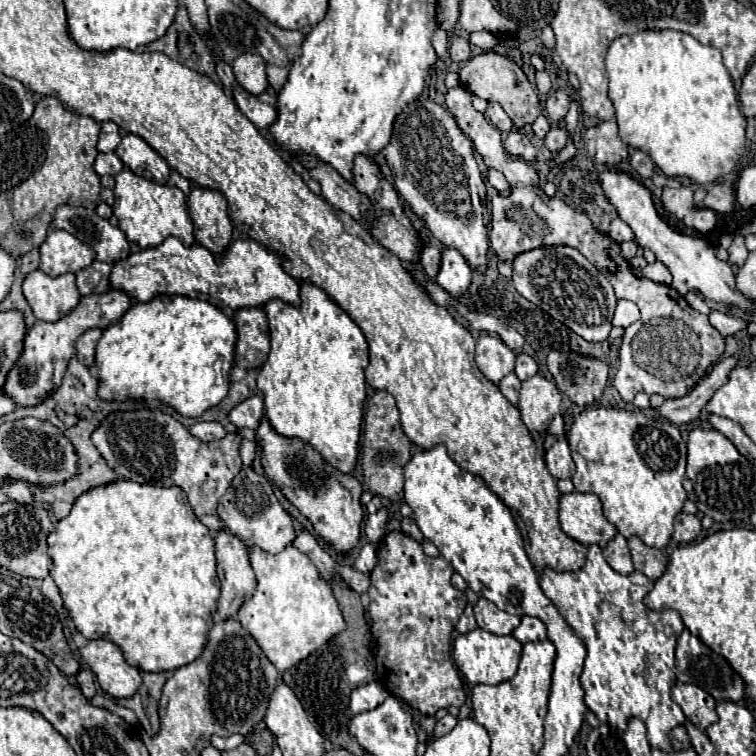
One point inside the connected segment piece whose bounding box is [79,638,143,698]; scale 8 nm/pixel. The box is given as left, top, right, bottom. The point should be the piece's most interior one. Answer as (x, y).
(117, 678)

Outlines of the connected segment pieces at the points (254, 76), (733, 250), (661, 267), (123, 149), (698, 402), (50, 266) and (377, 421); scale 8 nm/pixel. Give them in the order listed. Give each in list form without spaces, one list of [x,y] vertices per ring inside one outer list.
[[[239,54],[233,60],[233,72],[237,82],[247,88],[251,94],[261,94],[267,88],[267,74],[265,74],[265,62],[261,56],[255,54]]]
[[[735,236],[733,244],[729,246],[729,262],[735,264],[735,266],[743,266],[745,260],[747,260],[749,252],[745,248],[745,242],[743,242],[743,236]]]
[[[655,262],[655,264],[647,264],[645,268],[643,268],[643,278],[647,278],[647,280],[653,280],[653,282],[657,282],[657,284],[671,284],[671,272],[667,270],[667,266],[663,264],[663,262]]]
[[[127,134],[117,146],[117,156],[125,166],[131,168],[131,172],[145,180],[159,184],[165,184],[169,180],[169,164],[141,136]]]
[[[731,356],[731,358],[725,358],[721,360],[715,370],[699,380],[699,384],[685,396],[681,398],[671,398],[671,400],[665,400],[661,408],[657,408],[655,412],[661,414],[665,420],[669,420],[671,424],[687,424],[687,422],[693,422],[695,418],[699,418],[701,414],[701,408],[707,404],[707,400],[713,396],[715,388],[723,386],[727,382],[727,376],[731,372],[731,368],[737,366],[737,360]]]
[[[51,230],[41,244],[41,266],[39,270],[49,276],[59,276],[65,272],[77,272],[89,268],[95,260],[95,250],[83,244],[69,232]]]
[[[375,392],[367,402],[363,446],[361,446],[361,466],[367,488],[377,496],[387,498],[389,502],[401,502],[403,482],[405,482],[403,464],[407,464],[409,460],[411,460],[411,440],[401,430],[395,398],[387,392]]]

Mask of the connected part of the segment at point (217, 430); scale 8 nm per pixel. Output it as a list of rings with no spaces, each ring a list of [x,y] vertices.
[[[197,422],[189,428],[189,432],[193,436],[197,436],[203,442],[211,442],[211,440],[221,440],[225,436],[225,428],[219,422]]]

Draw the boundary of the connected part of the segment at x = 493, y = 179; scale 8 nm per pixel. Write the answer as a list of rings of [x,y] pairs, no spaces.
[[[489,168],[487,180],[489,180],[489,184],[491,184],[499,194],[509,194],[509,190],[511,190],[511,188],[509,188],[509,182],[507,182],[507,178],[505,178],[501,172]]]

